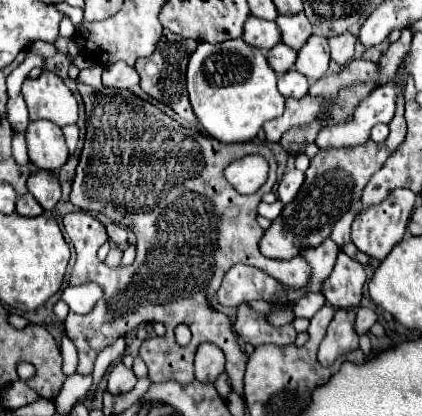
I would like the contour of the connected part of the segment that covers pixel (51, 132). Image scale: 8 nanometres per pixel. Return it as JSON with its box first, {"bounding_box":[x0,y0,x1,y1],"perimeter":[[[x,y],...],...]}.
{"bounding_box":[26,120,68,170],"perimeter":[[[48,120],[30,122],[26,128],[30,162],[40,170],[58,170],[68,160],[68,148],[62,130]]]}

